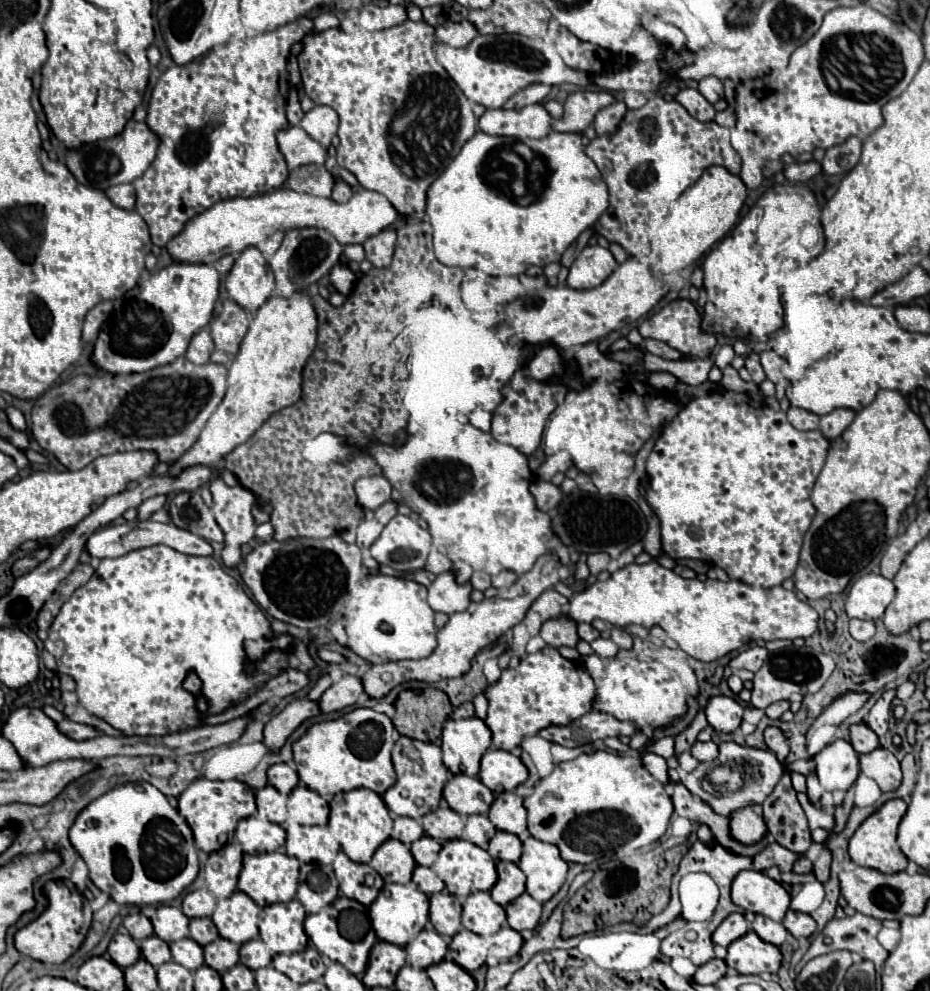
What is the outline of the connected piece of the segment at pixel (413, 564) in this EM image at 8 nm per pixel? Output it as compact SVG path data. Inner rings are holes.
M397 514L373 542L371 556L395 570L417 570L425 566L431 548L431 534L413 518Z

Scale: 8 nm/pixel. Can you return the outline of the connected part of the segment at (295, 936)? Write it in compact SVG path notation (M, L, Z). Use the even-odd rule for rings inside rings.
M297 894L291 902L279 903L281 902L263 908L259 906L259 916L257 916L259 934L253 938L261 940L263 946L267 946L275 969L277 969L275 960L279 956L293 956L304 950L317 950L305 934L305 918L313 914L307 914L307 910L303 910L303 906L297 900Z

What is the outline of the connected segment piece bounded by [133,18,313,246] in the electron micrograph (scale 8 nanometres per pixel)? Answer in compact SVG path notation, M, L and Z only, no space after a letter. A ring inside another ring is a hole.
M297 18L271 32L215 46L201 62L189 62L185 66L175 64L159 78L147 106L147 124L161 138L159 154L147 172L133 182L137 192L135 210L147 222L153 244L165 246L183 230L187 220L219 200L255 196L285 184L289 170L275 142L275 130L289 126L285 118L287 100L279 90L279 76L281 70L286 69L289 48L311 28L313 22L309 18Z

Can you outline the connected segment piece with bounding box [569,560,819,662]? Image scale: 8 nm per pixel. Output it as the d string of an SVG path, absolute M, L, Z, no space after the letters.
M657 560L647 564L629 564L609 576L605 582L595 582L593 586L581 590L571 600L569 616L575 622L593 622L601 618L611 622L617 628L629 628L631 624L641 624L645 628L661 626L683 652L701 660L713 662L729 652L753 642L753 640L793 640L793 638L809 638L817 630L819 614L807 604L801 602L793 590L785 590L781 586L773 586L767 590L753 590L743 582L721 582L721 580L685 580L677 576L673 570L663 568Z

